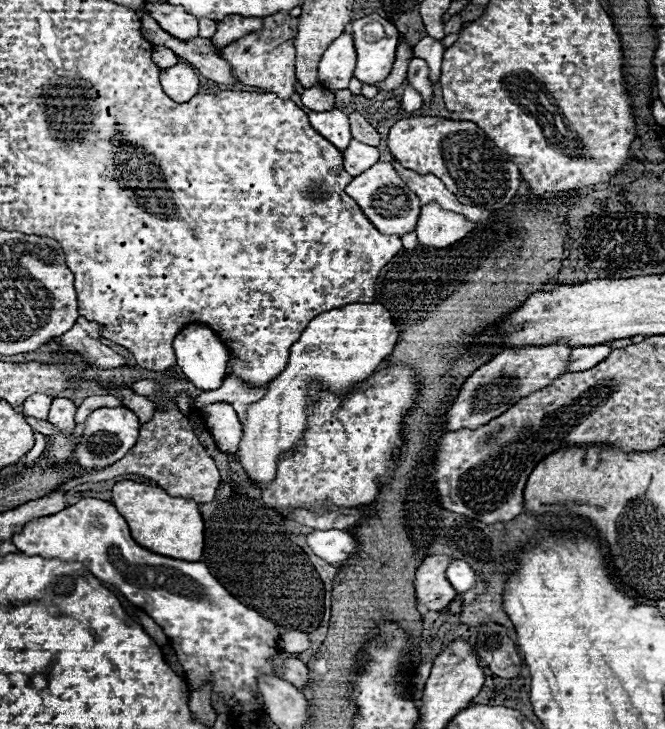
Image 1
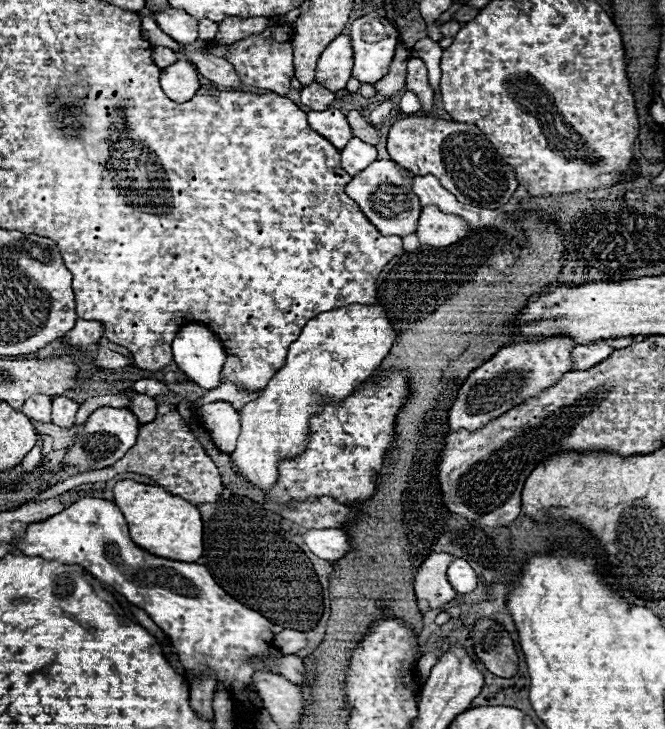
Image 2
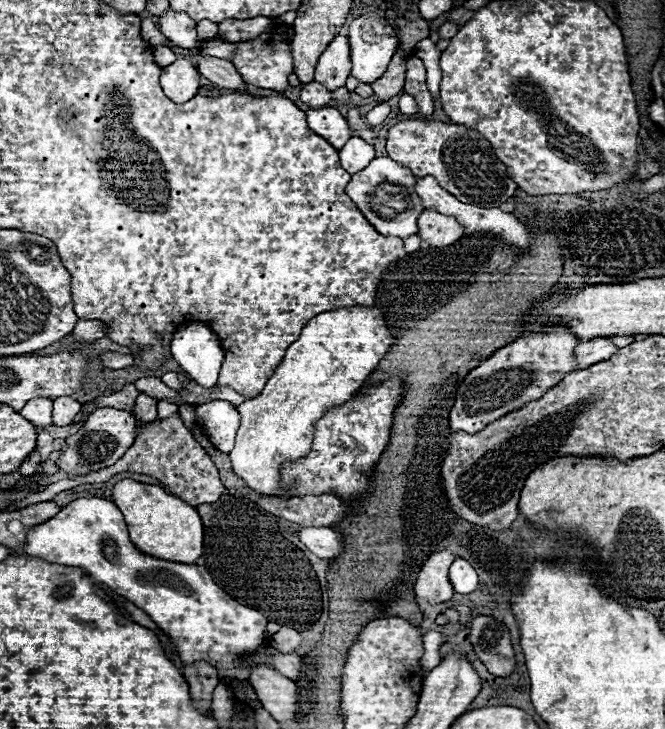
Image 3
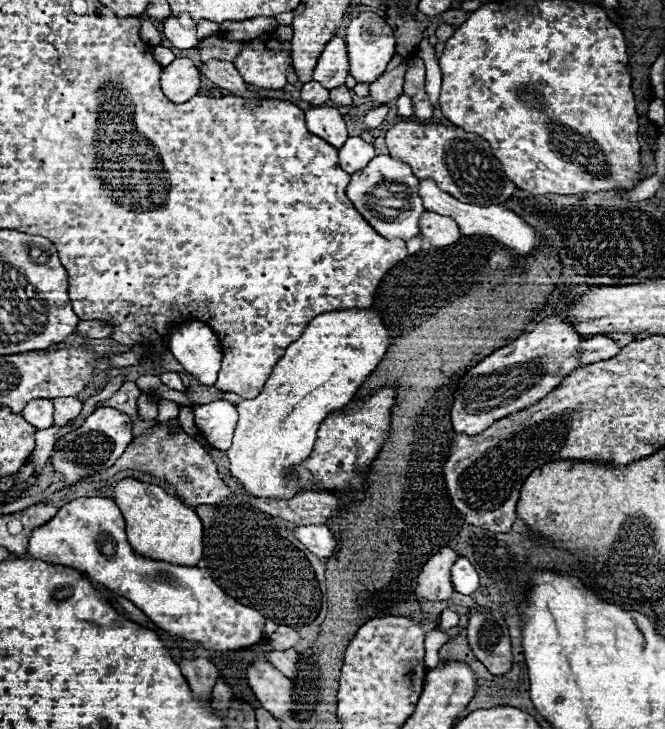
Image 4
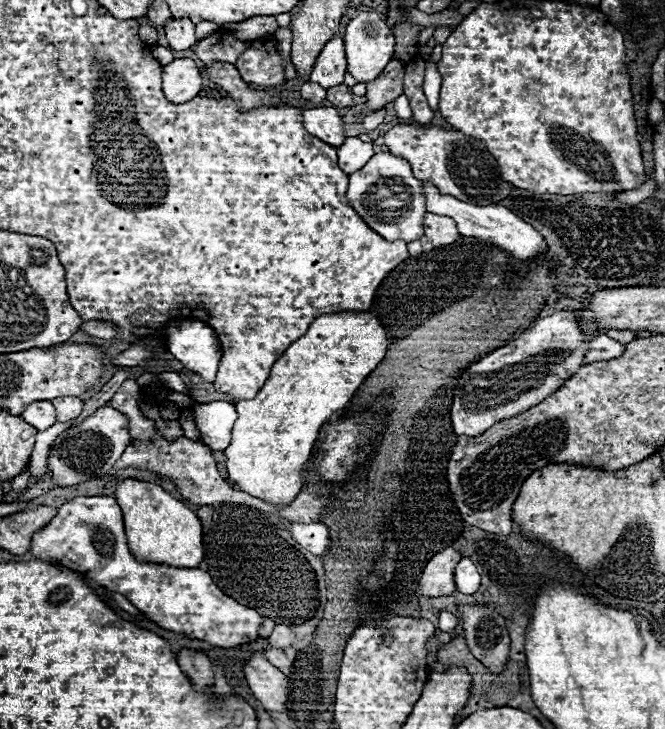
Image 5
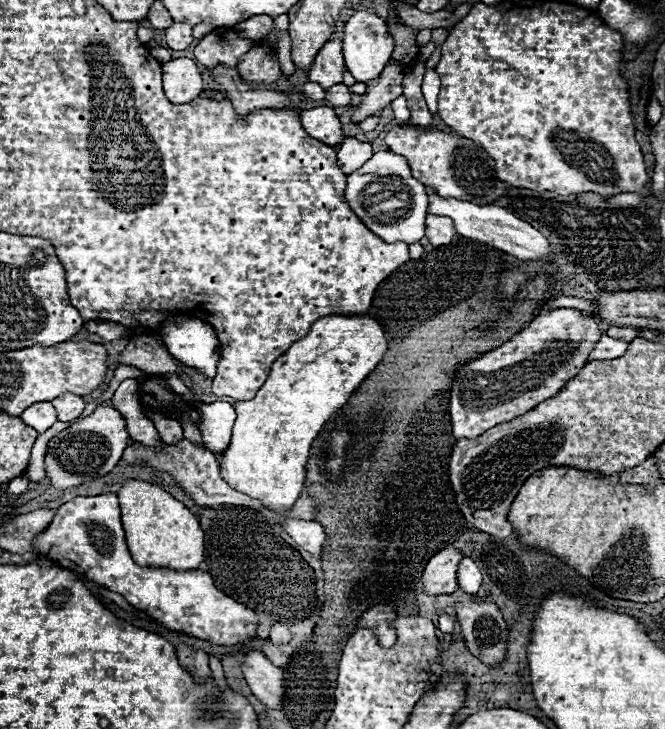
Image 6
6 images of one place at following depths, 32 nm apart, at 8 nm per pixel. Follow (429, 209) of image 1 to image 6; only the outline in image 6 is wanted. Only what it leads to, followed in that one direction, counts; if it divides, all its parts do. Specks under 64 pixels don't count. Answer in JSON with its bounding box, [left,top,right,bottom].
[426,214,456,246]

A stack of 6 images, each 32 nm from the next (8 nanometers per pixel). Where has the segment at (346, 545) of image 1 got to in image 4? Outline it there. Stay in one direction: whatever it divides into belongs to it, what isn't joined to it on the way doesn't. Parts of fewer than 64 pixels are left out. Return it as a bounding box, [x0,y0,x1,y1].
[294,524,336,558]

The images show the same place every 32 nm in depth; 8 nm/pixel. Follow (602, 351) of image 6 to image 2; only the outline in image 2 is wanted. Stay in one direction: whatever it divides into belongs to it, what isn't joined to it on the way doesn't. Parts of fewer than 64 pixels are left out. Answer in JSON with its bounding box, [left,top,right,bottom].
[572,340,616,370]

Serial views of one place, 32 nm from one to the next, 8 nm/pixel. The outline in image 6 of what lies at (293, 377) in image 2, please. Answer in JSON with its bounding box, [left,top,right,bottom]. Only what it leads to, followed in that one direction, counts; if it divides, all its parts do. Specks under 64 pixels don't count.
[220,314,386,516]

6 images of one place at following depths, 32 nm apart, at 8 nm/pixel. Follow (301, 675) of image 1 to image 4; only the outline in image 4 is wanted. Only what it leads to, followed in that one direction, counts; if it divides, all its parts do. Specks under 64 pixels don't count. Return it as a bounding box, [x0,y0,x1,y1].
[266,648,298,678]

